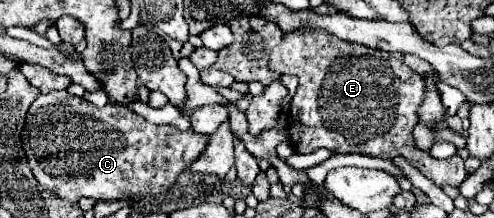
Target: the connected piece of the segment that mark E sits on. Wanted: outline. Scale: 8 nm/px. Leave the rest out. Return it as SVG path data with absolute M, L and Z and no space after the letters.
M293 30L271 52L269 68L299 78L289 106L289 134L299 154L329 148L339 154L359 152L377 158L403 156L437 186L455 186L469 176L461 156L437 159L413 146L411 130L425 96L425 82L401 62L401 54L345 42L327 30Z

